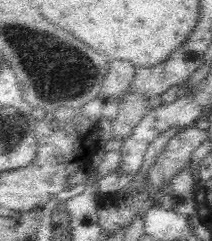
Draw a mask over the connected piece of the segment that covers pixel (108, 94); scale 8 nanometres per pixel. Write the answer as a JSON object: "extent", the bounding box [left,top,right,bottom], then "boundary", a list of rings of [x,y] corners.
{"extent":[100,60,137,100],"boundary":[[[111,60],[109,74],[105,76],[100,95],[105,100],[118,100],[121,94],[132,86],[137,69],[127,60]]]}

